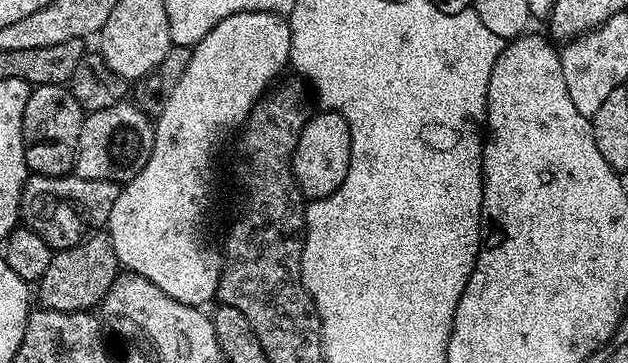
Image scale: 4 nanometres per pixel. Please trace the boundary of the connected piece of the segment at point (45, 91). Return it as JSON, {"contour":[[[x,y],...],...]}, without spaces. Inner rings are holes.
{"contour":[[[38,84],[29,91],[26,110],[22,118],[24,134],[27,137],[24,145],[24,161],[35,175],[67,176],[73,171],[76,163],[76,143],[82,134],[85,115],[78,98],[74,98],[71,87],[63,84]]]}

